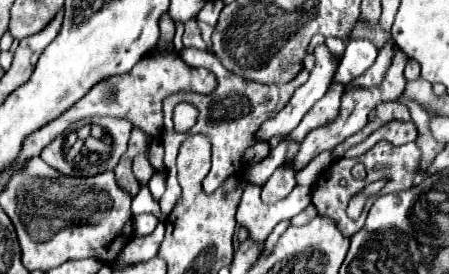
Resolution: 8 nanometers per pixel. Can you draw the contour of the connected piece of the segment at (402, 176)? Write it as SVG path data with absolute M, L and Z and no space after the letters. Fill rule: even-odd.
M380 141L376 143L376 147L372 147L372 151L364 153L364 165L366 165L366 179L364 181L356 181L356 193L376 181L376 179L388 179L386 187L378 193L378 195L386 195L386 193L396 193L396 191L404 191L410 189L414 183L414 177L420 171L420 147L416 143L406 143L402 147L394 147L388 141ZM382 163L386 167L382 167L382 171L374 171L374 167Z

